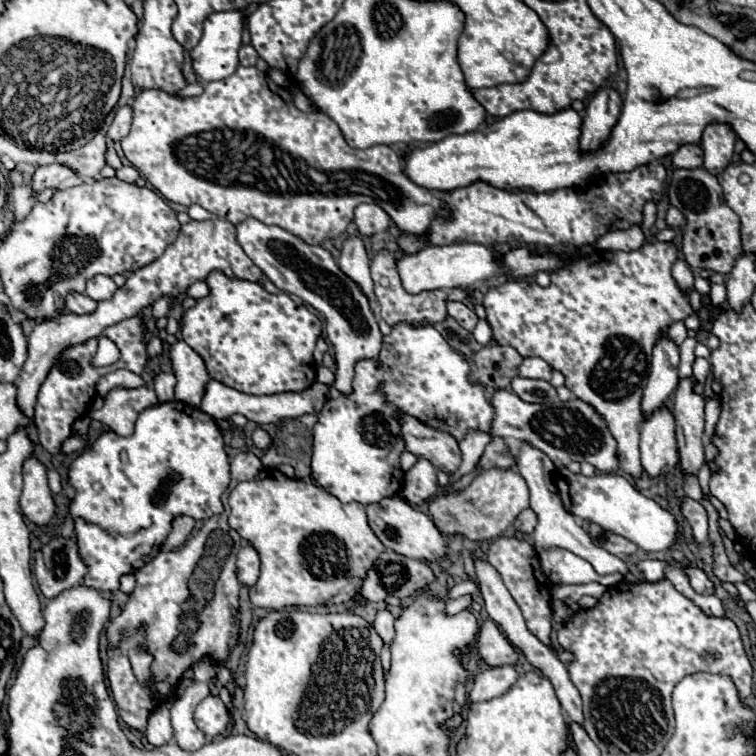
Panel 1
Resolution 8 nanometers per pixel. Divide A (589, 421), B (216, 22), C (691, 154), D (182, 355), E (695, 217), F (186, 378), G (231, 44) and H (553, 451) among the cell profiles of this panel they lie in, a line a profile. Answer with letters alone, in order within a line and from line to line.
A H
B G
C
D F
E

